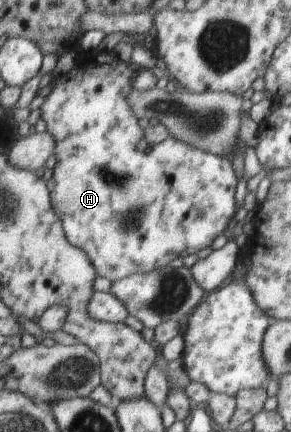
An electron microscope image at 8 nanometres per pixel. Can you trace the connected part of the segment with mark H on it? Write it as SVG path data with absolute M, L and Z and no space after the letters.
M110 50L84 52L84 56L75 57L74 66L70 72L62 74L55 80L56 86L40 108L42 110L41 118L46 123L46 131L57 142L55 154L58 162L53 169L52 178L47 182L53 210L60 218L66 239L70 244L80 248L89 257L98 277L106 278L112 282L124 279L133 273L150 274L159 267L166 267L178 257L184 259L191 254L197 254L204 248L208 248L219 235L229 233L232 230L234 216L236 216L238 210L235 195L239 180L230 158L214 155L191 146L173 135L160 143L150 144L148 142L139 126L138 118L135 117L126 101L126 96L132 89L131 78L133 73L128 65Z

